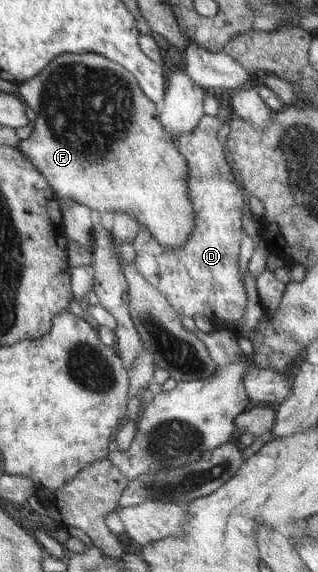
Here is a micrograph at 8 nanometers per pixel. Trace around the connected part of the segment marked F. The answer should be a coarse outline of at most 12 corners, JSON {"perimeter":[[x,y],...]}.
{"perimeter":[[66,53],[18,83],[55,196],[173,249],[189,166],[134,73]]}

